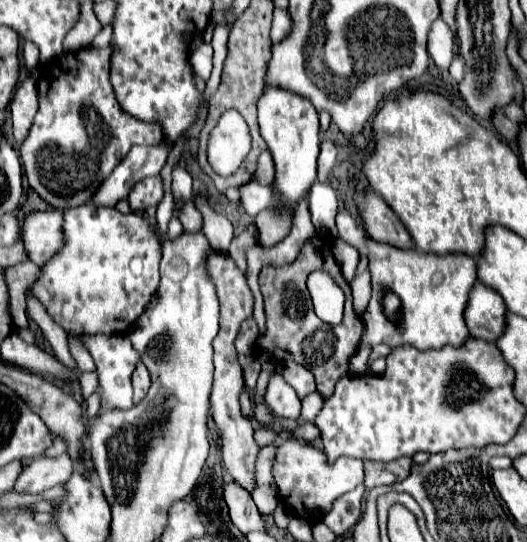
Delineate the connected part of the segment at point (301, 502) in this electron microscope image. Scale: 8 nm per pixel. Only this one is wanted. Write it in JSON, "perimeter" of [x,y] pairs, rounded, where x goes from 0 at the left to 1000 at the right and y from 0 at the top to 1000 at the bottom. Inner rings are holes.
{"perimeter":[[[528,803],[520,821],[528,825],[528,832],[524,832],[524,847],[516,858],[516,876],[531,910],[531,924],[550,943],[558,943],[554,950],[569,958],[584,958],[584,961],[611,958],[645,913],[668,906],[676,895],[691,887],[687,847],[645,843],[641,851],[622,854],[619,836],[603,821],[550,810],[543,803]]]}

